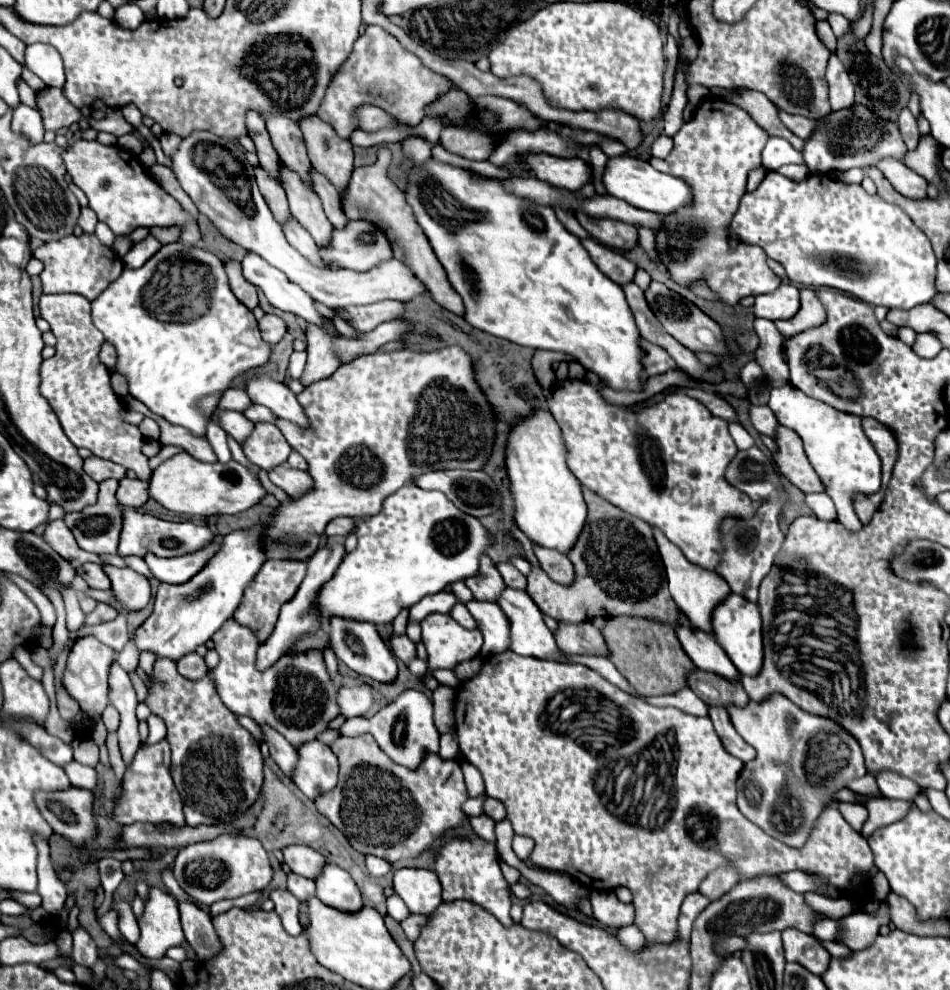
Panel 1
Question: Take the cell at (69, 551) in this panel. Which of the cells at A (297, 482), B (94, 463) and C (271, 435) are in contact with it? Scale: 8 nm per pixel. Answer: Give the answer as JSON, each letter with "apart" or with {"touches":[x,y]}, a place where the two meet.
{"A":"apart","B":"apart","C":"apart"}

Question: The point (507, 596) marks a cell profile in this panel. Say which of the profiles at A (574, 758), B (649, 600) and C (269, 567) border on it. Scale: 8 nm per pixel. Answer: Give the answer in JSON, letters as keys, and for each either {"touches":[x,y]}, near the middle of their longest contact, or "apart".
{"A":{"touches":[542,658]},"B":{"touches":[527,594]},"C":"apart"}

